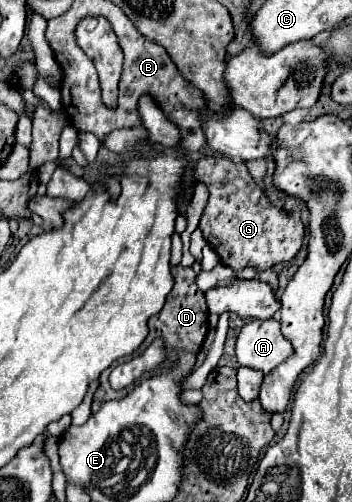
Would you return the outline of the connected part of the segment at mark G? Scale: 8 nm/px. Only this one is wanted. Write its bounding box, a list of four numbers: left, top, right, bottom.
[193,157,305,273]

